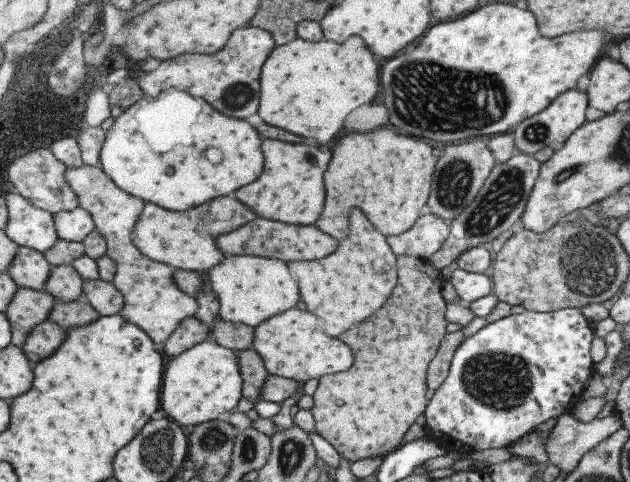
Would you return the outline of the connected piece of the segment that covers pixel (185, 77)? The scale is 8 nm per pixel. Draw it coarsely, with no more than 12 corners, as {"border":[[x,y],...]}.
{"border":[[249,24],[212,54],[182,54],[141,73],[144,96],[173,87],[227,117],[258,108],[275,47]]}

